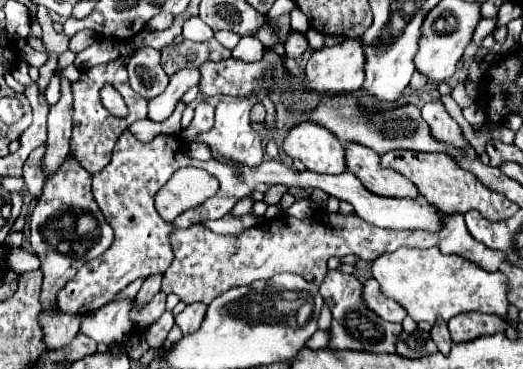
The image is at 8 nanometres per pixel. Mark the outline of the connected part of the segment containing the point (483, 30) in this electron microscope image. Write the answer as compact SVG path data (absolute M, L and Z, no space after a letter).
M486 18L480 20L480 24L478 24L476 32L474 32L474 42L476 42L478 48L482 48L482 40L484 40L488 34L492 34L494 28L496 28L496 20L486 20Z

